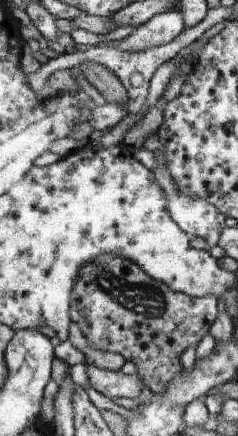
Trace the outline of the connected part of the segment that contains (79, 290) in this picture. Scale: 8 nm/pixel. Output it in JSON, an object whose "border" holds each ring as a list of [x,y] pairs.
{"border":[[[104,254],[81,266],[80,278],[74,285],[72,294],[72,320],[82,328],[85,342],[95,349],[122,354],[138,369],[150,393],[164,393],[169,384],[180,376],[186,368],[181,356],[190,348],[200,344],[205,334],[210,334],[217,321],[220,300],[215,296],[191,297],[174,290],[164,281],[152,278],[140,265],[126,257]]]}

